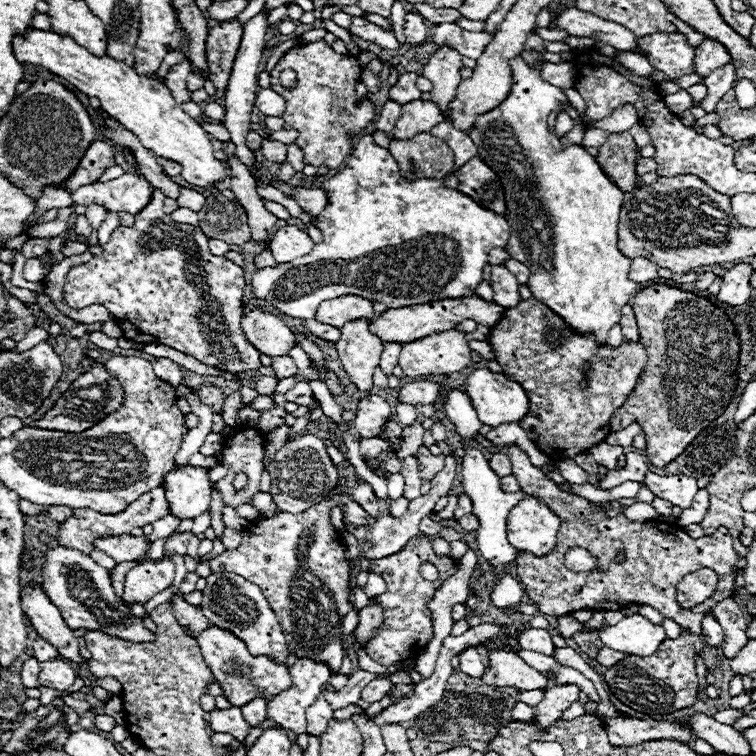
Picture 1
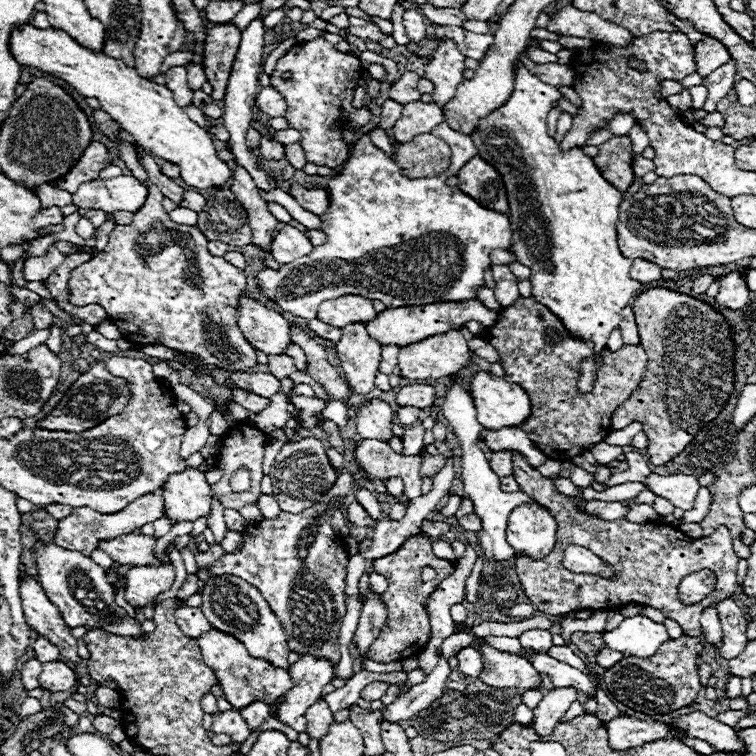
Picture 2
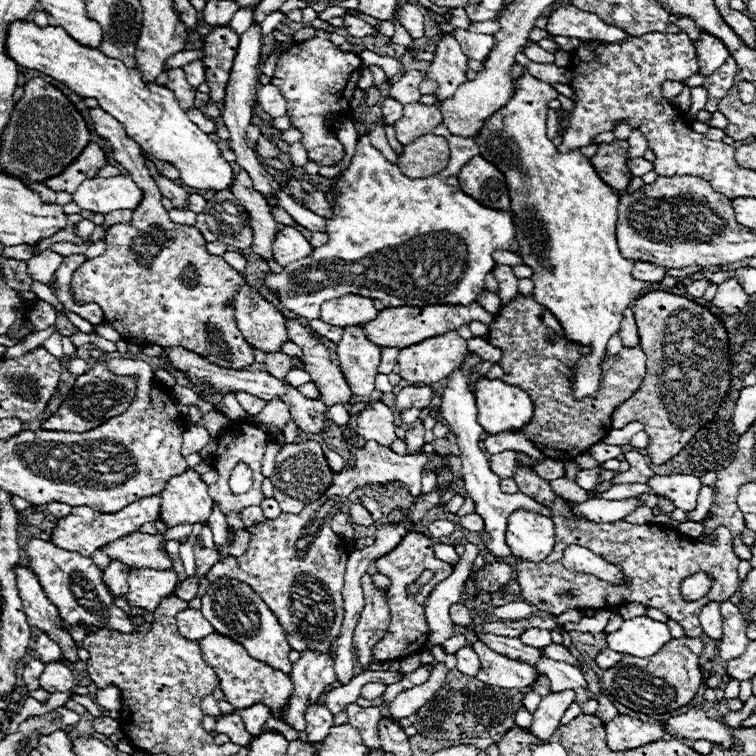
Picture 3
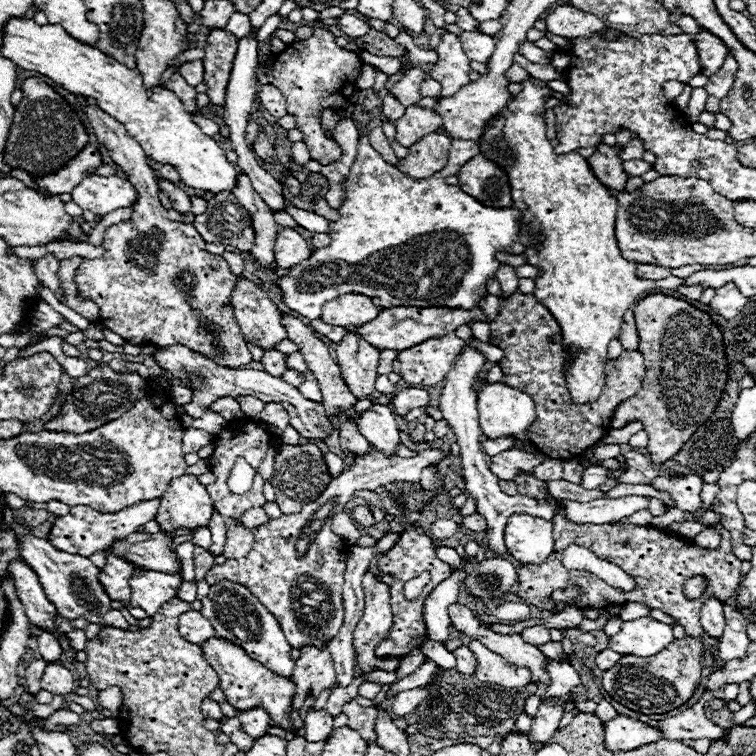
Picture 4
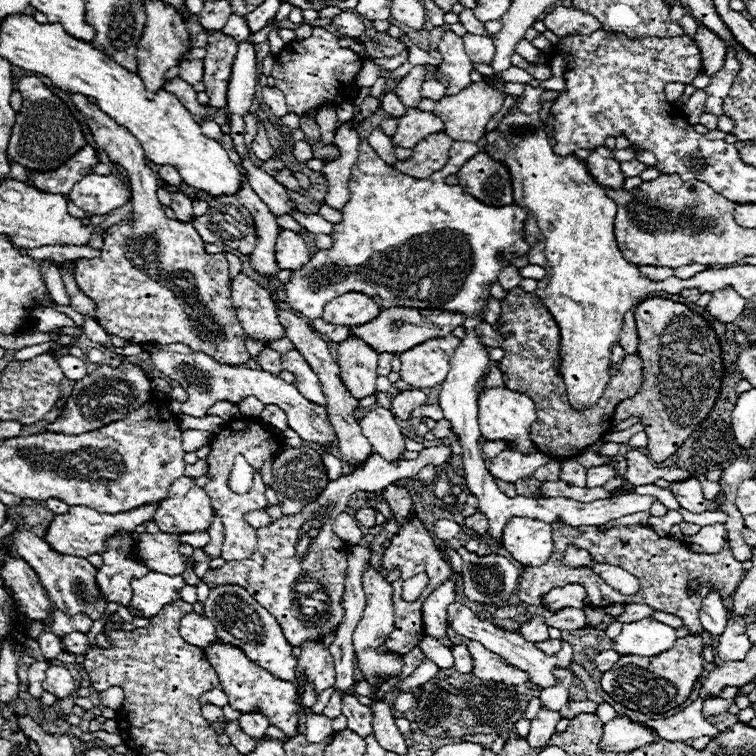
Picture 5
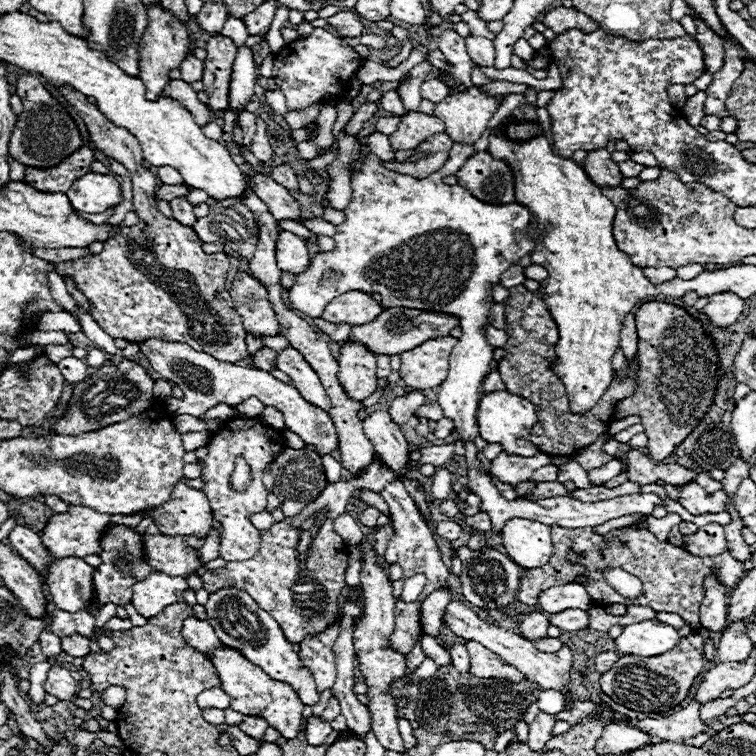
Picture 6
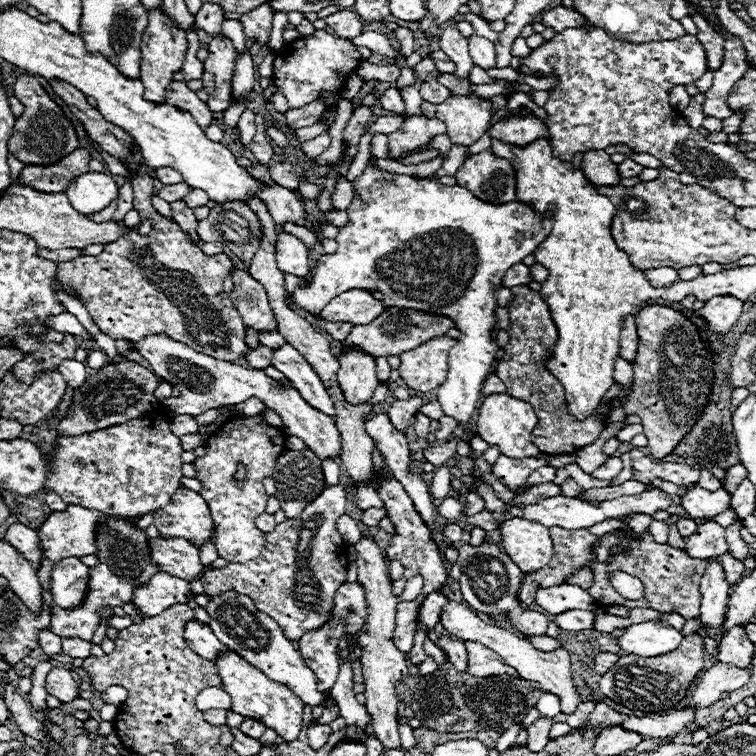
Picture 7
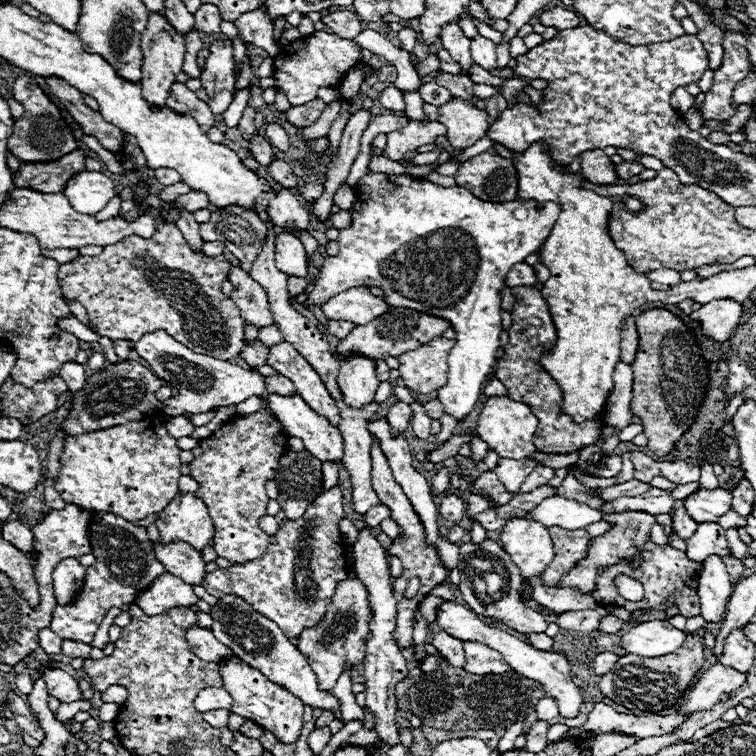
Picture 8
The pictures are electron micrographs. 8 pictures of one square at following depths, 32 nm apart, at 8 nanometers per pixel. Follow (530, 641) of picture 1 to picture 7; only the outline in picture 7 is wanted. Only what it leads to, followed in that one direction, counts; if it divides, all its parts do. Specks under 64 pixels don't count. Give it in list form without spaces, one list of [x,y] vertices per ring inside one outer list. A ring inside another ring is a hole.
[[[482,544],[482,546],[462,546],[458,548],[458,562],[462,566],[462,576],[460,576],[460,588],[464,600],[478,612],[486,614],[504,614],[510,618],[510,622],[526,636],[544,636],[548,628],[548,618],[540,612],[534,610],[522,610],[516,592],[520,590],[522,584],[522,570],[510,560],[506,552],[502,552],[496,544]]]

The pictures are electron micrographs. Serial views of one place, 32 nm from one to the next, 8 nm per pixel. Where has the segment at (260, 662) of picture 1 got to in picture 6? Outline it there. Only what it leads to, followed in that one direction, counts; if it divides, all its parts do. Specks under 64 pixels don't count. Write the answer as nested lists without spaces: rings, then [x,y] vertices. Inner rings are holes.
[[[230,646],[216,648],[210,656],[210,662],[214,662],[214,668],[218,670],[218,676],[222,678],[222,690],[230,696],[230,708],[232,710],[238,710],[240,714],[256,714],[256,716],[266,718],[266,722],[270,726],[274,726],[276,730],[280,730],[280,734],[286,740],[298,736],[300,724],[302,724],[304,704],[300,702],[294,688],[290,688],[290,684],[276,682],[262,668],[254,666],[238,650],[234,650]]]

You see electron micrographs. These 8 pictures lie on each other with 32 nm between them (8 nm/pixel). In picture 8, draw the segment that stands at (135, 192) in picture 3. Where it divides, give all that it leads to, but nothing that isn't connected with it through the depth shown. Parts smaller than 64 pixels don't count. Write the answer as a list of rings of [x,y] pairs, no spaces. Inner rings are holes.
[[[80,172],[70,178],[64,194],[80,214],[96,214],[116,196],[116,188],[102,172]]]

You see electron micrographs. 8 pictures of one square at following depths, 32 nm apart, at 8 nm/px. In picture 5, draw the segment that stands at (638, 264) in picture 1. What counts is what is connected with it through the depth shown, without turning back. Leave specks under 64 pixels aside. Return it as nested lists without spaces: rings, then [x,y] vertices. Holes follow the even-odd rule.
[[[638,266],[638,268],[640,268],[640,274],[642,274],[644,278],[650,278],[650,280],[654,280],[654,282],[666,280],[666,278],[670,278],[670,276],[674,274],[672,268],[662,268],[662,266]]]

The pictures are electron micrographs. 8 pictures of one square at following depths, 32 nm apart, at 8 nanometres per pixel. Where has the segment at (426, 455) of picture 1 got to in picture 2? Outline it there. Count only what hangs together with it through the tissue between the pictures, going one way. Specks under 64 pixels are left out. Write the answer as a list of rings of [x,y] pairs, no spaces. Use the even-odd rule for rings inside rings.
[[[422,448],[422,452],[420,452],[420,456],[422,456],[422,468],[420,468],[422,478],[426,478],[426,476],[434,476],[436,472],[440,472],[440,470],[444,468],[446,456],[442,456],[442,454],[432,456],[432,454],[428,454],[424,448]]]

